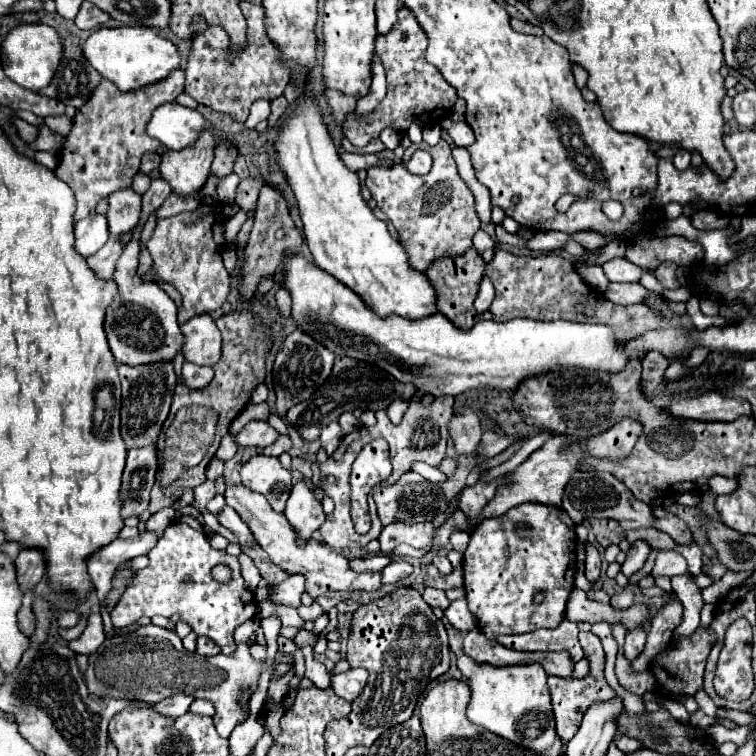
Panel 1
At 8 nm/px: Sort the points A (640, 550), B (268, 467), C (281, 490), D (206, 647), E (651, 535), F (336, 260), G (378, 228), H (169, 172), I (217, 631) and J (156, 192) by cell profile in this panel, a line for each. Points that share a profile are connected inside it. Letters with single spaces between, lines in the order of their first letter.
A
B C
D
E
F G
H
I
J

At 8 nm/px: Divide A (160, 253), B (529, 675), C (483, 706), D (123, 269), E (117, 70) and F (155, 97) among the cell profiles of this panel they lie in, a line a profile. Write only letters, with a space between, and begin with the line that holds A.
A
B C
D
E
F

